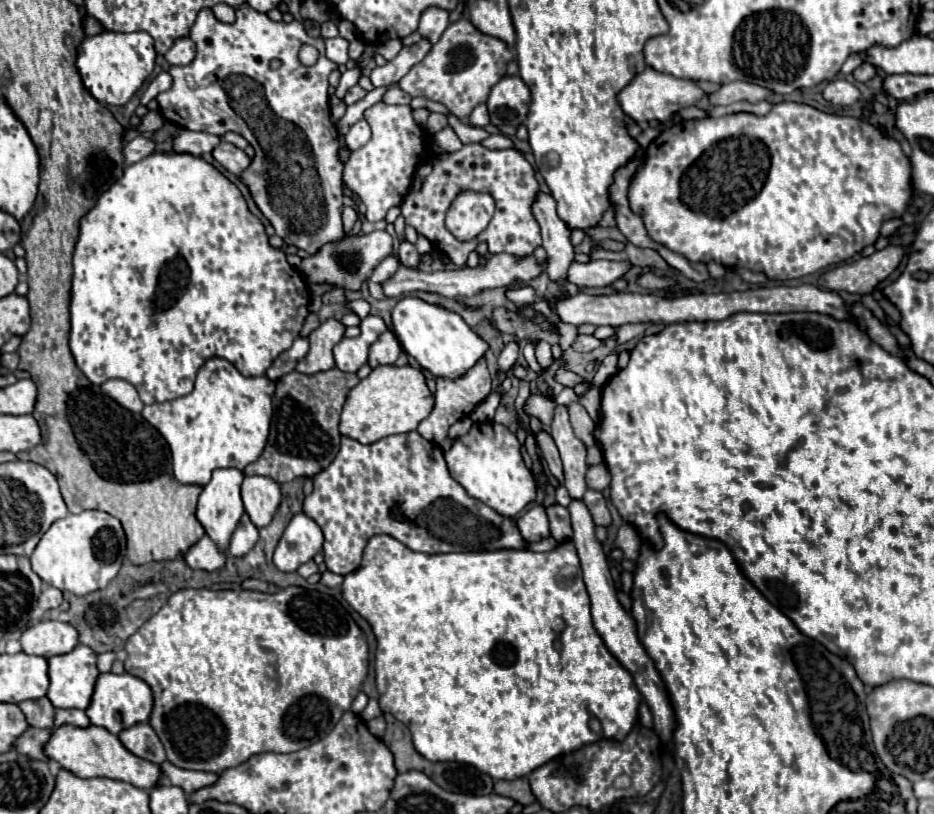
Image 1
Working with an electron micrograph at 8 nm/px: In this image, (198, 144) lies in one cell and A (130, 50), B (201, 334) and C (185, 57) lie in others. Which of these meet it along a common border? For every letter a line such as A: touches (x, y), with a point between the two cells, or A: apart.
A: apart
B: touches (186, 153)
C: apart

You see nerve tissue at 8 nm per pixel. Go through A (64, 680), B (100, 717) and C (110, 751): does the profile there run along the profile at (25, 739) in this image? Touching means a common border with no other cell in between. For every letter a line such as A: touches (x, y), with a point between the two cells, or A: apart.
A: apart
B: apart
C: touches (43, 746)

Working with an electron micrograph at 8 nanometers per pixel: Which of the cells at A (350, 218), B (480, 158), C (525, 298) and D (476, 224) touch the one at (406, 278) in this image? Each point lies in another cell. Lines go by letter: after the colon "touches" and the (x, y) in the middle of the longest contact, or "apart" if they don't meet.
A: apart
B: touches (511, 253)
C: touches (516, 284)
D: apart

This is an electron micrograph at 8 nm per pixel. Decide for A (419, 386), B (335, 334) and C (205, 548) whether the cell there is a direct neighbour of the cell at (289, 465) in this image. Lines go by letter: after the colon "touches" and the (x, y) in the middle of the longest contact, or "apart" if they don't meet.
A: touches (343, 405)
B: touches (314, 372)
C: apart

